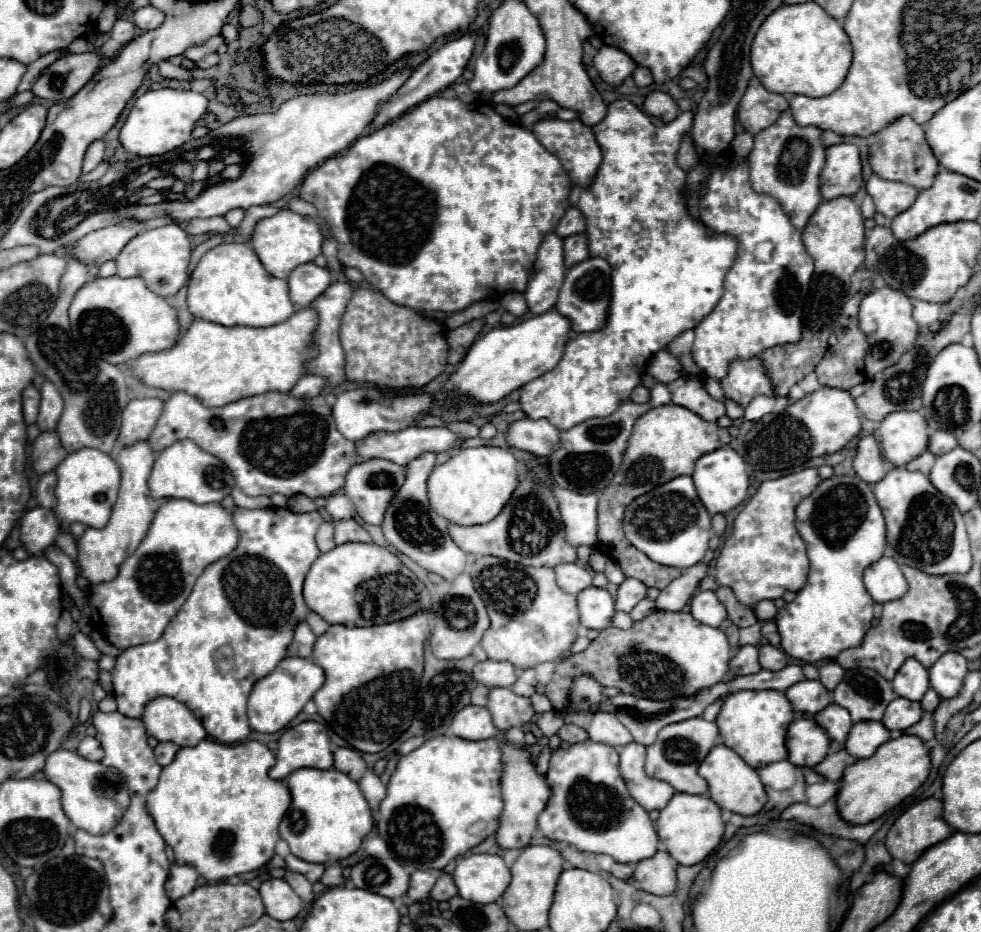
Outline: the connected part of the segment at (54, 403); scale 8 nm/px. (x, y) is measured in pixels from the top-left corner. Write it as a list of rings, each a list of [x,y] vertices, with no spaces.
[[[45,380],[41,386],[41,410],[39,410],[39,430],[55,428],[59,420],[59,412],[63,412],[63,398],[59,396],[53,382]]]

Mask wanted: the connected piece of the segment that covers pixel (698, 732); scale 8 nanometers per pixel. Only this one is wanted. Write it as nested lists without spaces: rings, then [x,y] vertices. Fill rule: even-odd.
[[[689,718],[683,722],[669,724],[661,728],[657,740],[647,746],[647,760],[645,760],[645,772],[651,778],[669,782],[677,792],[687,794],[705,794],[707,782],[697,774],[697,768],[701,760],[709,754],[709,750],[715,746],[715,738],[719,736],[717,724],[707,722],[703,718]]]

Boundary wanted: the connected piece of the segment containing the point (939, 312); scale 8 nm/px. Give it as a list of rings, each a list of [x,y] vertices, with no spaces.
[[[911,298],[911,304],[913,304],[913,320],[919,324],[919,332],[921,328],[937,328],[939,324],[947,322],[947,320],[941,320],[943,316],[943,304],[949,304],[949,302],[925,302],[925,300],[919,300],[919,298]]]

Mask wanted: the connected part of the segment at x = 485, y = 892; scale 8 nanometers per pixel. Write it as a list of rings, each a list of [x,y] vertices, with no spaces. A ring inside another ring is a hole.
[[[475,854],[457,860],[453,880],[457,884],[459,896],[477,904],[487,904],[501,898],[511,882],[511,874],[501,856]]]

